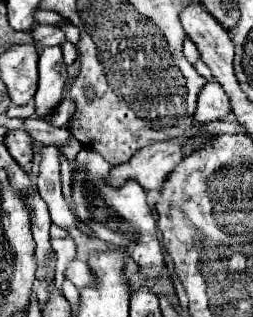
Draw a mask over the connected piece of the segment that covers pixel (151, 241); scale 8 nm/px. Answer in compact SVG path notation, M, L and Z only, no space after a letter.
M83 149L79 155L87 157L77 157L79 169L73 171L71 179L71 203L75 217L85 223L97 239L129 249L127 255L139 263L145 277L157 277L165 265L165 253L157 239L157 225L145 201L145 189L135 181L127 181L123 187L111 187L107 183L107 175L113 165L93 149Z

